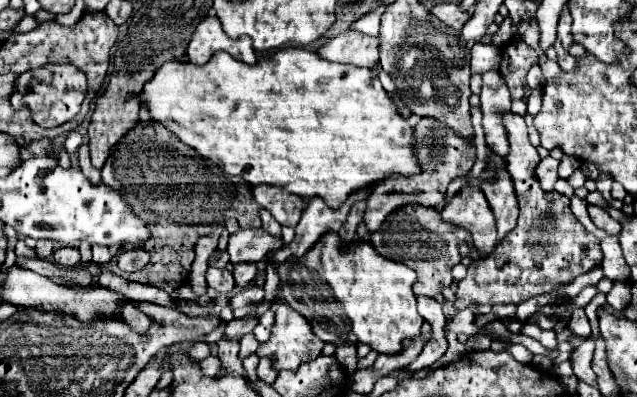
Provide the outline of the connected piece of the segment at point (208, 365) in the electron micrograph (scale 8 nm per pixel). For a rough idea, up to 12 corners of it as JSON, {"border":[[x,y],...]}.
{"border":[[216,356],[200,360],[204,376],[216,376],[222,370]]}

